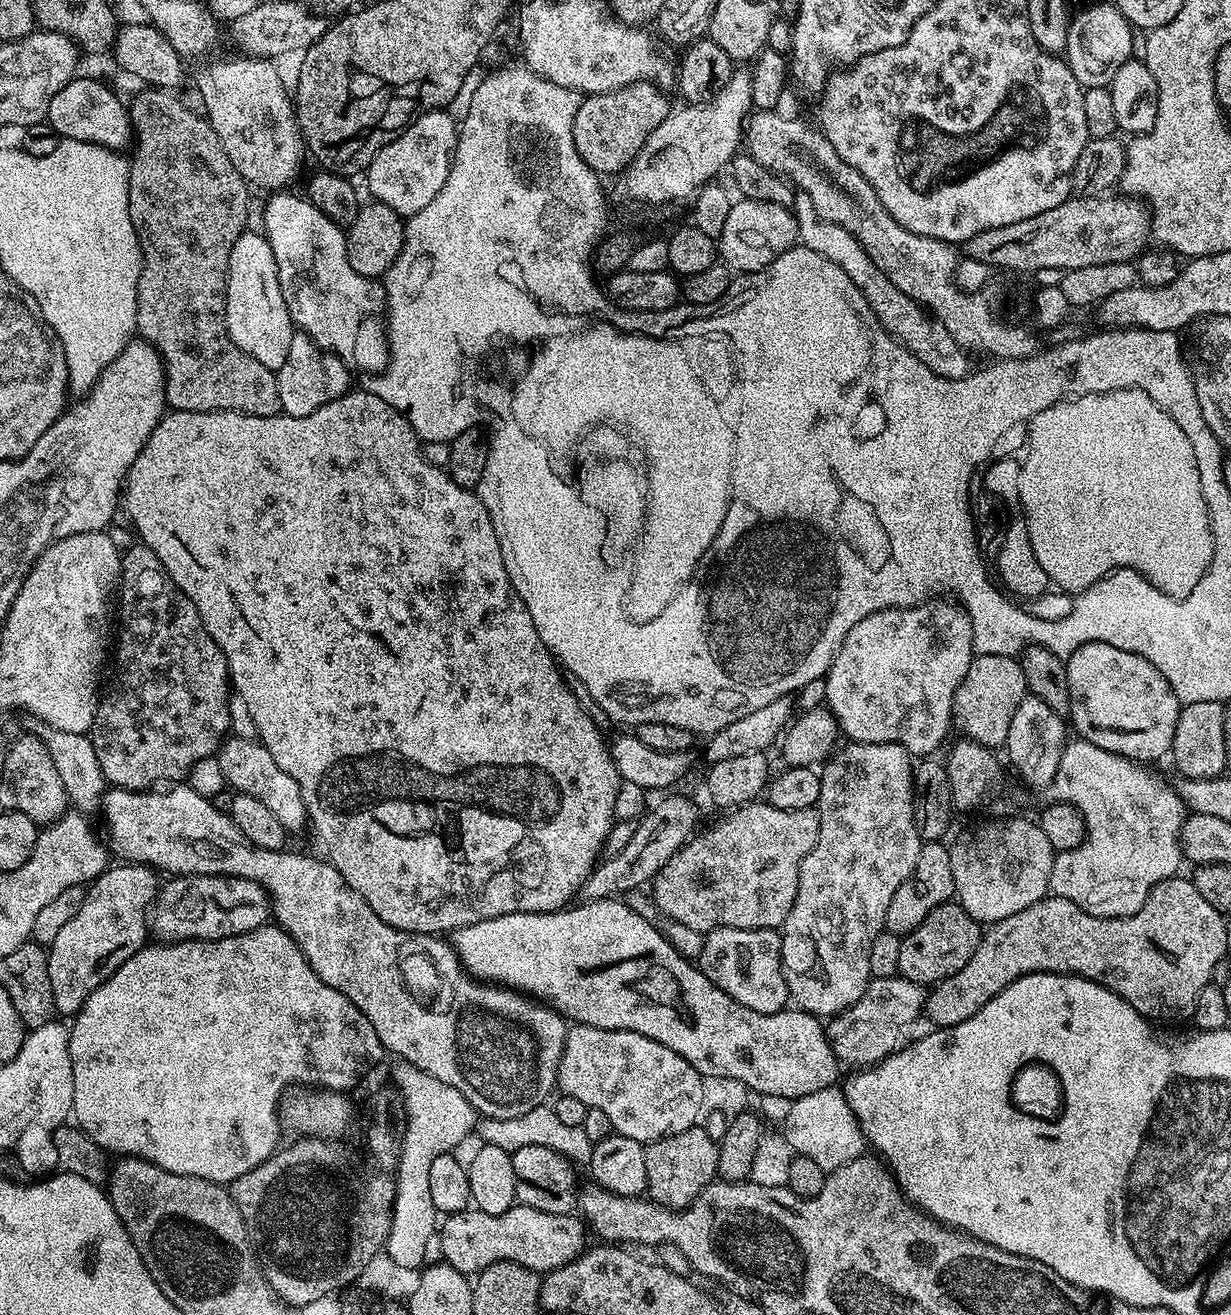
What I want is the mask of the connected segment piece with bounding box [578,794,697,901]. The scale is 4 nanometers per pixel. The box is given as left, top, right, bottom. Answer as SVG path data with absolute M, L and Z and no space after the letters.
M672 794L661 795L664 797L640 816L638 830L624 850L601 859L592 869L580 887L578 896L581 901L620 898L643 889L660 873L662 866L666 866L666 862L670 862L670 858L674 858L674 854L678 854L678 850L692 839L697 831L695 802L688 796L668 795Z

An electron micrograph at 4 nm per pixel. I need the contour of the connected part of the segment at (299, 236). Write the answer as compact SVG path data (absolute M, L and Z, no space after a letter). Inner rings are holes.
M290 190L271 193L262 207L261 225L272 248L282 298L294 326L324 351L351 359L363 318L387 300L383 283L358 274L346 255L347 235L341 225L318 210L312 201Z

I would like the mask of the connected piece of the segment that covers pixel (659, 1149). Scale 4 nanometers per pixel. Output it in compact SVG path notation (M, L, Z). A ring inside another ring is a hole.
M693 1126L682 1130L682 1134L653 1140L645 1147L647 1199L663 1208L679 1210L689 1208L707 1184L717 1179L720 1150L717 1141L712 1140L704 1126Z

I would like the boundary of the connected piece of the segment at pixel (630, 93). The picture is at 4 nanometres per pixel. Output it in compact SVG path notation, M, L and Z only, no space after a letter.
M639 80L613 92L594 92L585 95L580 101L578 114L574 114L574 122L572 123L574 126L574 146L578 150L582 162L586 162L586 166L594 169L597 174L605 174L604 172L623 173L624 169L635 158L636 151L646 142L646 138L670 115L668 95L669 93L665 89L650 80Z

